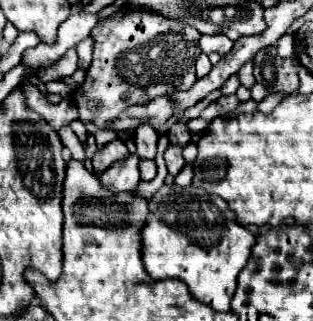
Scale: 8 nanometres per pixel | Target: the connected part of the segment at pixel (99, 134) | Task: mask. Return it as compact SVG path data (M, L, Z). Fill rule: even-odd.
M86 123L85 127L86 127L86 130L88 133L91 133L95 136L96 144L99 147L116 139L116 132L115 131L113 131L113 133L115 133L115 137L113 137L113 135L111 135L111 130L100 129L100 128L96 127L93 123Z

